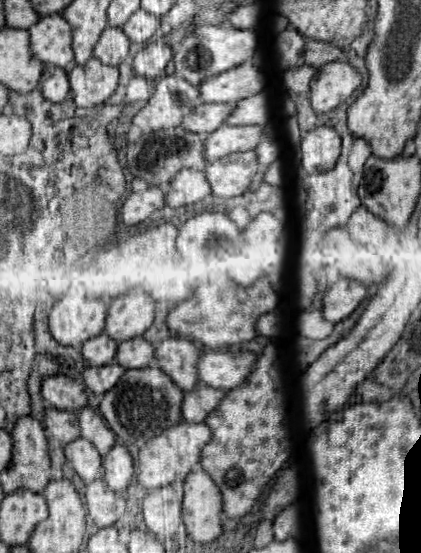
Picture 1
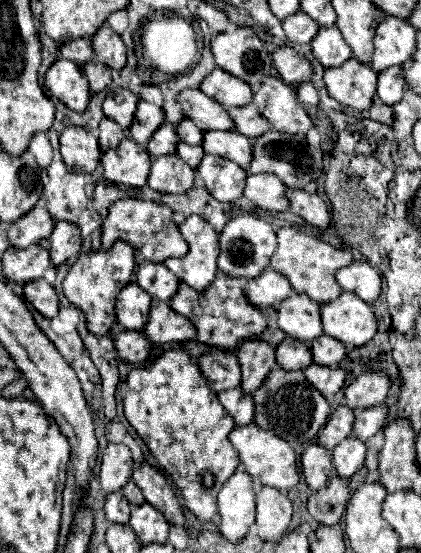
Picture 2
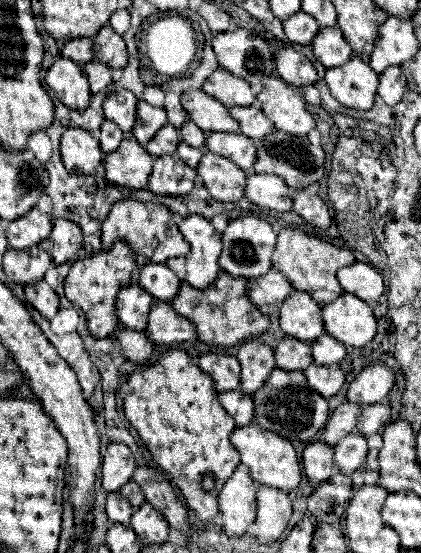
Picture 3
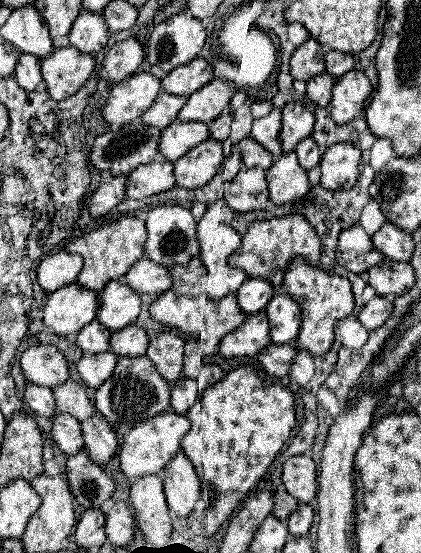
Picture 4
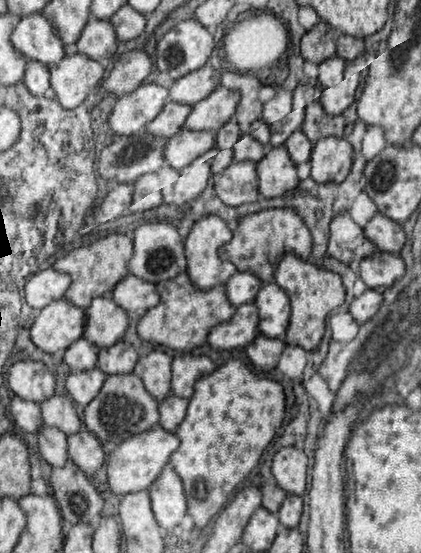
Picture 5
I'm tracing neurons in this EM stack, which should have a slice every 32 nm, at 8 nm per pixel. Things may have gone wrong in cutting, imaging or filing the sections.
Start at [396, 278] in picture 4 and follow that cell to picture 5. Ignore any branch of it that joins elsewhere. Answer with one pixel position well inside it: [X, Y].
[379, 270]

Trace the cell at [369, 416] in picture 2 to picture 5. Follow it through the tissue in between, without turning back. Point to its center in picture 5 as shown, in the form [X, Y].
[27, 415]

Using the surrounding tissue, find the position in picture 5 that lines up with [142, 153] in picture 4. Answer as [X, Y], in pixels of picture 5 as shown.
[151, 161]

